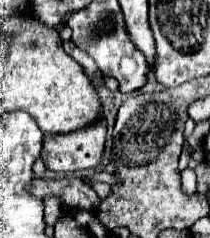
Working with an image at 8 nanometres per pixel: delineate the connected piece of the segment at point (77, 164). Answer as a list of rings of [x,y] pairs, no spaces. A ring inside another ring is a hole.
[[[106,120],[98,128],[86,132],[70,132],[70,136],[46,134],[42,146],[42,162],[54,172],[76,172],[94,168],[102,162],[106,144]]]

